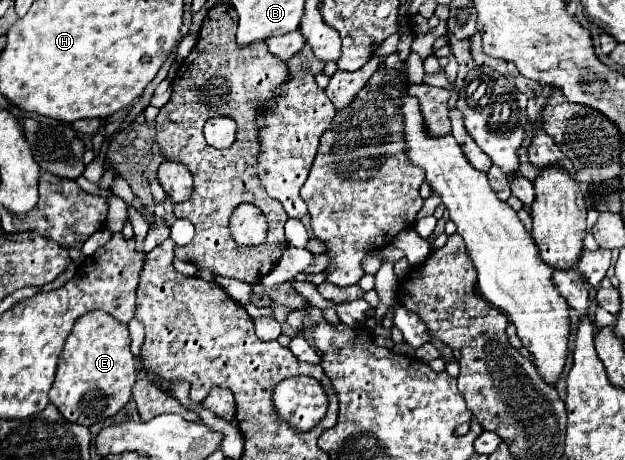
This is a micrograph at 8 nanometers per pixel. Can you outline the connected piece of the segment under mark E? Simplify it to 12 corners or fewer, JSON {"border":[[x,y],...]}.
{"border":[[80,316],[50,402],[92,426],[126,406],[138,372],[128,326]]}

